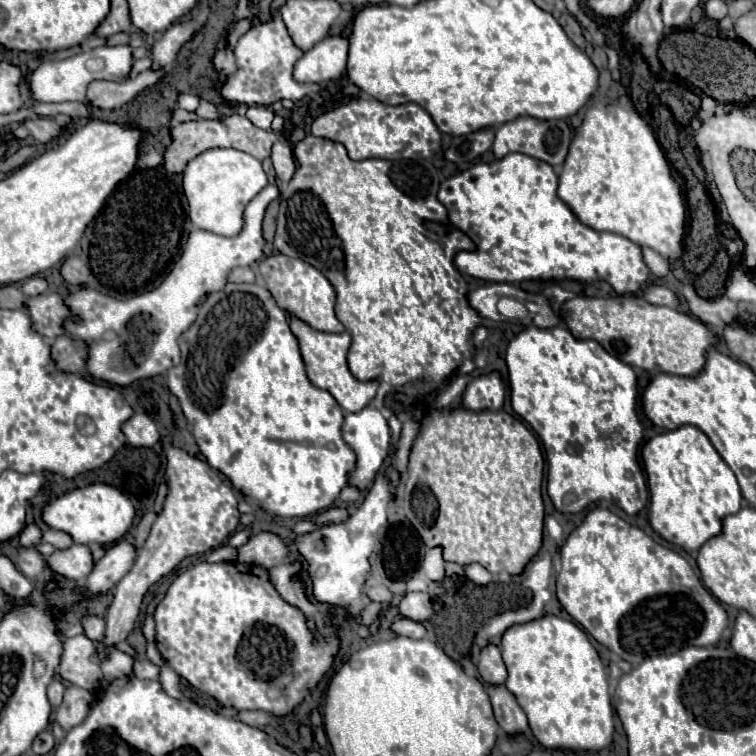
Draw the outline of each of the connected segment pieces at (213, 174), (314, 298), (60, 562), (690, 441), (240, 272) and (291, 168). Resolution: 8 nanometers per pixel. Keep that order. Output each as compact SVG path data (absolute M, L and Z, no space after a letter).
M213 148L193 158L183 172L183 192L189 202L189 218L199 230L221 236L237 236L243 228L245 204L267 186L267 174L257 158L233 150Z
M271 254L265 260L259 262L259 276L275 302L279 304L281 310L301 318L309 326L321 332L343 332L345 326L339 322L335 314L335 290L331 282L311 264L299 260L299 258L289 258L283 254Z
M73 544L65 550L55 550L49 558L47 558L47 566L51 568L51 572L55 576L61 576L65 580L83 580L91 568L93 568L93 558L87 546L81 544Z
M681 426L651 438L643 446L641 458L650 495L651 528L685 552L699 550L707 540L719 536L723 518L739 512L743 506L743 494L733 470L695 426Z
M235 268L227 280L229 282L255 282L257 276L255 276L253 268Z
M277 142L277 144L273 146L271 160L273 160L273 166L275 166L277 178L279 178L281 182L289 182L289 180L293 178L293 172L297 170L291 146L285 144L285 142Z

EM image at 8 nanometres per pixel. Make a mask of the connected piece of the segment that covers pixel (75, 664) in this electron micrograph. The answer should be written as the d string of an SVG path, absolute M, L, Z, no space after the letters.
M85 634L67 638L63 642L63 656L59 666L61 678L85 690L93 690L95 686L99 686L103 674L97 662L91 660L93 652L95 652L95 644Z

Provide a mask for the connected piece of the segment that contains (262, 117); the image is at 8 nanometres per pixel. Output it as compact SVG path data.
M251 106L247 110L247 118L257 126L257 128L263 128L263 130L271 130L271 122L275 118L275 112L271 108L265 108L265 106Z

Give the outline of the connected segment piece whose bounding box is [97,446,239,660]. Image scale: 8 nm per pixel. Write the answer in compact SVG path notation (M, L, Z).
M171 446L167 450L167 470L165 470L165 484L169 488L167 498L163 502L163 510L153 522L151 534L143 548L139 548L137 560L133 568L123 576L117 584L115 598L107 610L107 632L105 640L97 644L99 660L107 656L107 648L123 642L131 632L135 618L139 614L139 606L143 602L145 592L151 584L155 584L161 576L169 574L183 558L193 554L203 554L213 548L219 548L225 538L229 538L239 526L239 510L237 510L237 496L231 484L225 480L223 474L197 458L185 452L183 448Z

